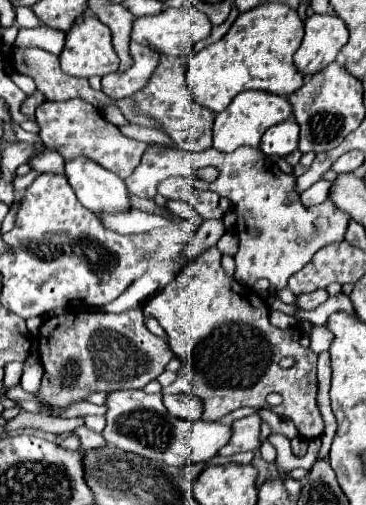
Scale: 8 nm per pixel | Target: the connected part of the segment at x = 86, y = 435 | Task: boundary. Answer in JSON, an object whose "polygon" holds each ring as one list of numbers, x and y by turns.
{"polygon":[[78,427,74,433,80,437,80,443,82,443,84,451,88,451,88,449,100,449,100,447,108,445,100,433,94,433,94,431,86,429,86,427]]}

